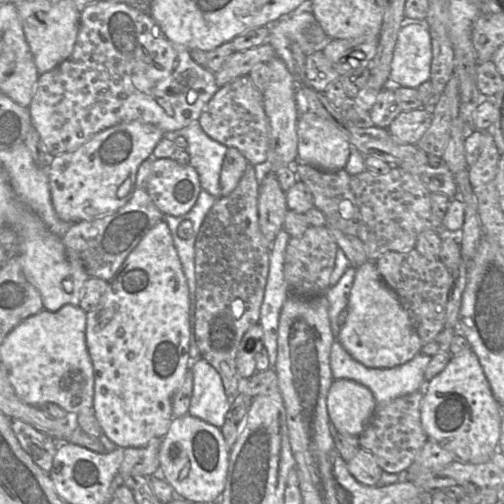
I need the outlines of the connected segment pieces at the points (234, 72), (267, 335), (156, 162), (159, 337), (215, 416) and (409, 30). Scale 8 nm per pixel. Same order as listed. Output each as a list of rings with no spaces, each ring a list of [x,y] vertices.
[[[268,42],[249,50],[234,52],[227,58],[221,69],[215,73],[216,84],[221,88],[239,77],[249,76],[255,65],[267,64],[276,56],[275,49]]]
[[[281,229],[277,234],[269,256],[269,271],[260,309],[259,323],[263,329],[263,344],[268,352],[270,367],[274,368],[277,358],[279,317],[284,302],[289,297],[284,277],[284,256],[290,235]]]
[[[152,158],[147,192],[154,205],[164,214],[182,216],[195,205],[201,191],[199,175],[190,165],[180,165],[172,158]]]
[[[164,220],[158,222],[130,252],[113,278],[98,305],[86,314],[86,345],[94,369],[93,413],[98,420],[102,434],[105,434],[120,448],[144,447],[154,439],[162,439],[172,421],[172,402],[186,371],[189,368],[189,288],[182,264],[175,248],[169,226]]]
[[[203,358],[190,365],[193,390],[188,414],[221,428],[232,398],[225,394],[221,376]]]
[[[407,19],[401,26],[390,70],[390,85],[418,88],[430,79],[432,40],[425,20]]]

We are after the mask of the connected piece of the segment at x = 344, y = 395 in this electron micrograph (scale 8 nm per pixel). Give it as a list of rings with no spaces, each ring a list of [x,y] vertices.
[[[353,380],[333,381],[327,395],[330,422],[338,432],[359,437],[377,409],[372,392]]]

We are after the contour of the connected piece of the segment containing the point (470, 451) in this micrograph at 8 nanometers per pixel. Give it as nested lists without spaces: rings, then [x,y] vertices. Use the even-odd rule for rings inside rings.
[[[472,349],[453,355],[446,367],[426,383],[420,413],[428,439],[451,451],[457,461],[483,463],[498,450],[502,406],[494,398]]]

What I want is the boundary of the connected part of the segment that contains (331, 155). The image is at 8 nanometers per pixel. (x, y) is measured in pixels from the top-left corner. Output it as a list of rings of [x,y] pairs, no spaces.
[[[315,113],[299,115],[297,122],[298,160],[318,169],[345,169],[351,144],[332,122]]]

